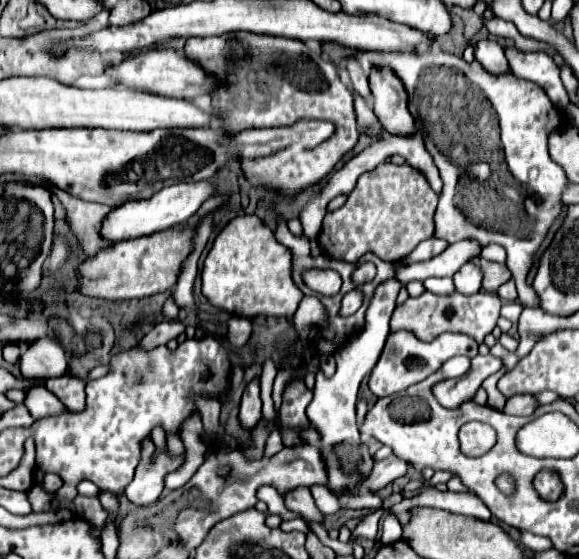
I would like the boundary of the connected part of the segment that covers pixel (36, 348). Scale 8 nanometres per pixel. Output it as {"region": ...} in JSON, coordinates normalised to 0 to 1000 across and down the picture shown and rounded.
{"region":[[[85,603],[60,610],[33,646],[40,674],[98,674],[116,667],[112,628]]]}

